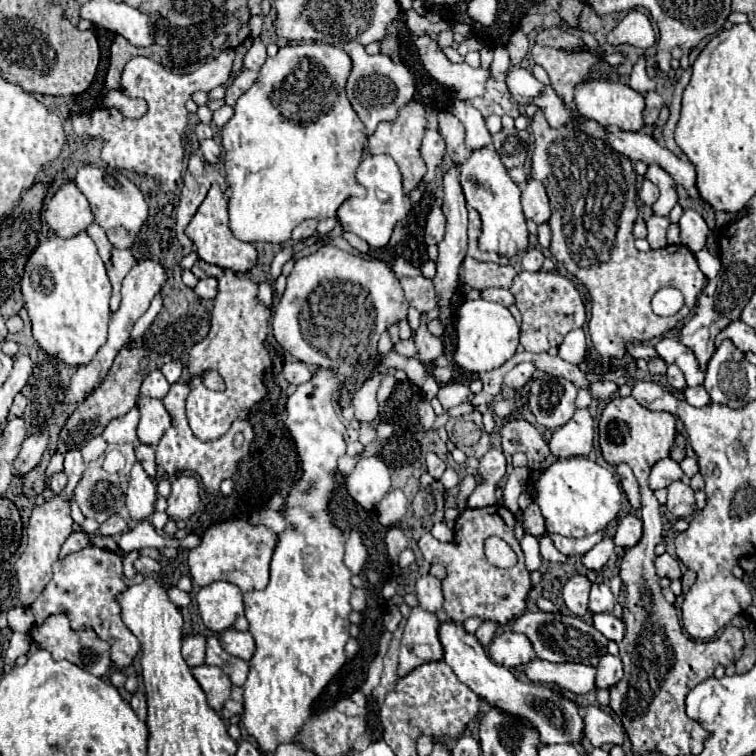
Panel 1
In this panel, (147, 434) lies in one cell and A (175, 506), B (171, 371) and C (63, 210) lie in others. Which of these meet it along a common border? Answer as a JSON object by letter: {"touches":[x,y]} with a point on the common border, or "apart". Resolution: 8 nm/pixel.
{"A":"apart","B":"apart","C":"apart"}

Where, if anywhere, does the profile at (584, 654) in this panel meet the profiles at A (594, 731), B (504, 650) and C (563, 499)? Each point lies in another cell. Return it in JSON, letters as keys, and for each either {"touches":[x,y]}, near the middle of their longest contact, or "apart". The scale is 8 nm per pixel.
{"A":"apart","B":{"touches":[526,637]},"C":"apart"}

